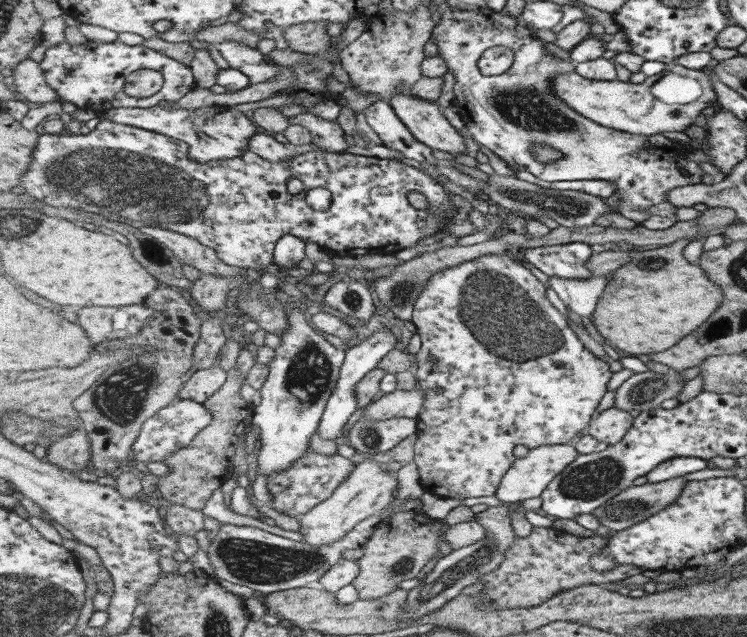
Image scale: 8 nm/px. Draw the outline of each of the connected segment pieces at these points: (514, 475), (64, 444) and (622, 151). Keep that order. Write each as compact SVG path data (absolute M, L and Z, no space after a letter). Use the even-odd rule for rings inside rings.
M573 443L528 448L525 457L513 462L494 495L499 501L508 504L541 497L543 492L545 492L545 488L549 486L554 477L565 470L569 464L572 464L577 459L577 456L580 456L580 452Z
M80 427L77 431L71 431L69 435L63 435L61 439L51 443L45 460L74 473L87 470L91 465L89 434Z
M446 6L440 17L439 23L433 29L432 36L437 43L440 56L456 79L453 105L472 138L509 164L518 174L529 171L546 182L608 180L608 182L614 183L616 194L621 200L616 212L637 224L643 224L652 218L651 208L660 205L661 202L668 202L666 197L671 190L702 183L703 170L699 168L697 162L683 158L683 154L679 152L683 150L684 146L678 142L665 138L662 133L645 136L603 126L601 123L581 115L565 103L551 89L551 84L553 84L555 76L559 76L559 74L567 74L567 72L569 75L577 74L576 64L551 54L547 50L545 41L535 38L521 16L508 16L489 6L477 10L461 10ZM494 46L507 46L515 49L515 62L505 74L485 76L479 68L479 60L487 49ZM533 142L541 144L541 146L551 144L551 148L559 150L563 157L549 161L549 163L539 161L539 159L535 159L535 155L531 151Z

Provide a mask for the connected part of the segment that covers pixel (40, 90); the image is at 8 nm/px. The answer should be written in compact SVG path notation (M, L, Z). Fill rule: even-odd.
M31 59L25 60L21 64L17 64L11 74L15 89L27 100L39 104L63 102L57 90L49 85L49 81L41 69L41 62L34 62Z

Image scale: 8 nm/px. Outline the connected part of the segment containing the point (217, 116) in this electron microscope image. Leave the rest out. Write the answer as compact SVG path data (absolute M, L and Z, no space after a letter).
M159 105L142 109L111 108L103 112L100 117L169 135L171 138L179 138L179 140L189 144L189 156L193 162L199 162L199 164L205 164L211 160L229 160L229 158L243 156L243 152L251 149L251 145L249 145L251 138L259 132L257 124L249 120L241 110L235 110L234 106L213 105L197 110Z

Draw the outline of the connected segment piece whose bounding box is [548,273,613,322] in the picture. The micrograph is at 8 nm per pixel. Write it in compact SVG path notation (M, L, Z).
M613 273L597 275L589 280L548 276L548 283L554 289L557 298L571 311L579 317L590 319L593 322L595 312L599 308L599 300L611 278L613 278Z

